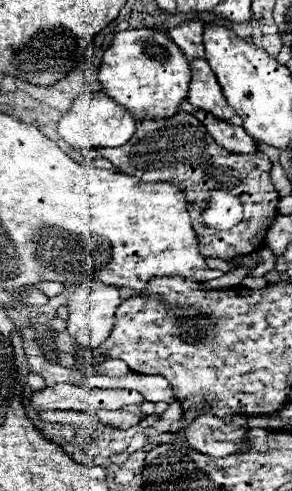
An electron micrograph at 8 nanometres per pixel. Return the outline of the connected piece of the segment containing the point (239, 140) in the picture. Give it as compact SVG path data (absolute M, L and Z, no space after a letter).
M184 101L184 105L182 105L182 109L188 111L188 113L192 113L192 115L196 115L196 117L204 123L204 127L208 129L208 133L214 137L214 141L216 141L220 147L224 147L226 151L236 153L236 155L254 155L254 153L258 153L256 141L254 141L250 135L246 135L244 127L236 127L236 125L224 123L224 121L216 119L214 115L208 115L206 111L194 109L194 107L192 107L190 103L186 103L186 101Z

